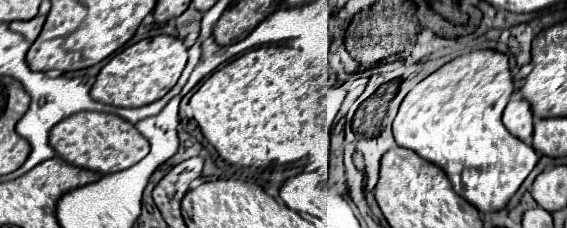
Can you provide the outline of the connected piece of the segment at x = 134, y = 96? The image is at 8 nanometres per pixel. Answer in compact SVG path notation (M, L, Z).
M155 36L149 40L141 40L115 54L101 68L101 72L97 74L97 82L91 88L91 96L97 102L123 108L137 108L151 104L163 98L177 84L185 64L187 64L187 48L179 38Z

